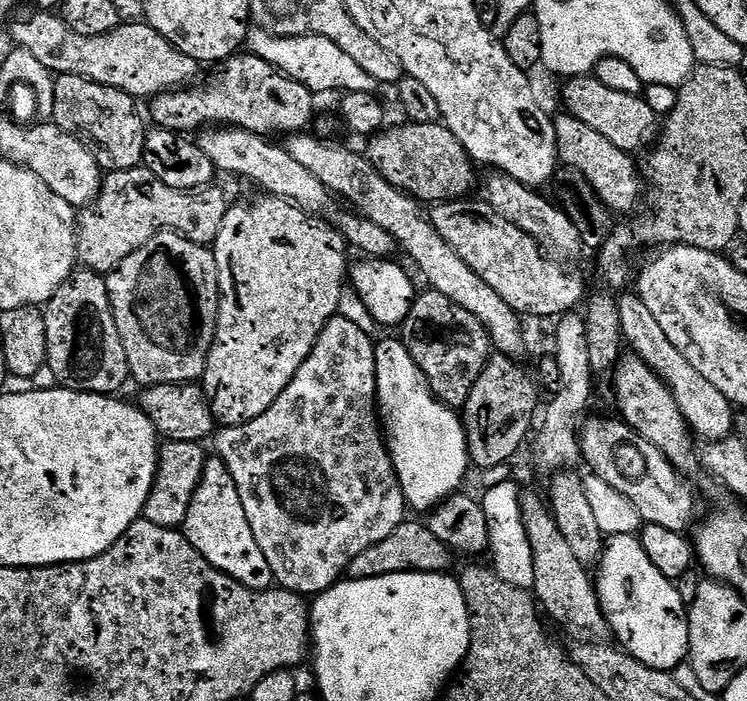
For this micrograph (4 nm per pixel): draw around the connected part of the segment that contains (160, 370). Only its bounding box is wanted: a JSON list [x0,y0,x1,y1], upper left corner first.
[107,231,220,386]

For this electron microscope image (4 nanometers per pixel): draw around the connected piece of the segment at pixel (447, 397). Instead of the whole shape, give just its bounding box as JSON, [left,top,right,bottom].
[402,290,494,409]

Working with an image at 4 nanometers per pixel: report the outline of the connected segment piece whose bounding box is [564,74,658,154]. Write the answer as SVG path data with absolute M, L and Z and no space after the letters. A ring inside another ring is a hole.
M595 75L573 76L567 81L564 104L567 115L586 122L593 130L598 130L602 138L614 142L618 150L636 154L639 148L647 149L658 136L658 115L644 100L643 95L622 94L619 90L606 90ZM657 122L657 124L656 124ZM648 144L648 145L647 145Z

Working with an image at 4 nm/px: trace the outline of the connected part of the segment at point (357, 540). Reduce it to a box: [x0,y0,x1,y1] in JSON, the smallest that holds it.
[215,315,406,598]

